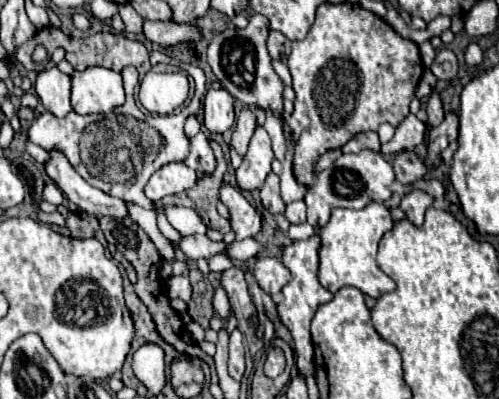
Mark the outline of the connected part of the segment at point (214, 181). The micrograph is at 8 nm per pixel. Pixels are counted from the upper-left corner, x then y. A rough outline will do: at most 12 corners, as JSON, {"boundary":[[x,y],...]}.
{"boundary":[[226,161],[210,177],[184,193],[164,197],[158,205],[186,205],[206,227],[222,235],[228,219],[216,211]]}

